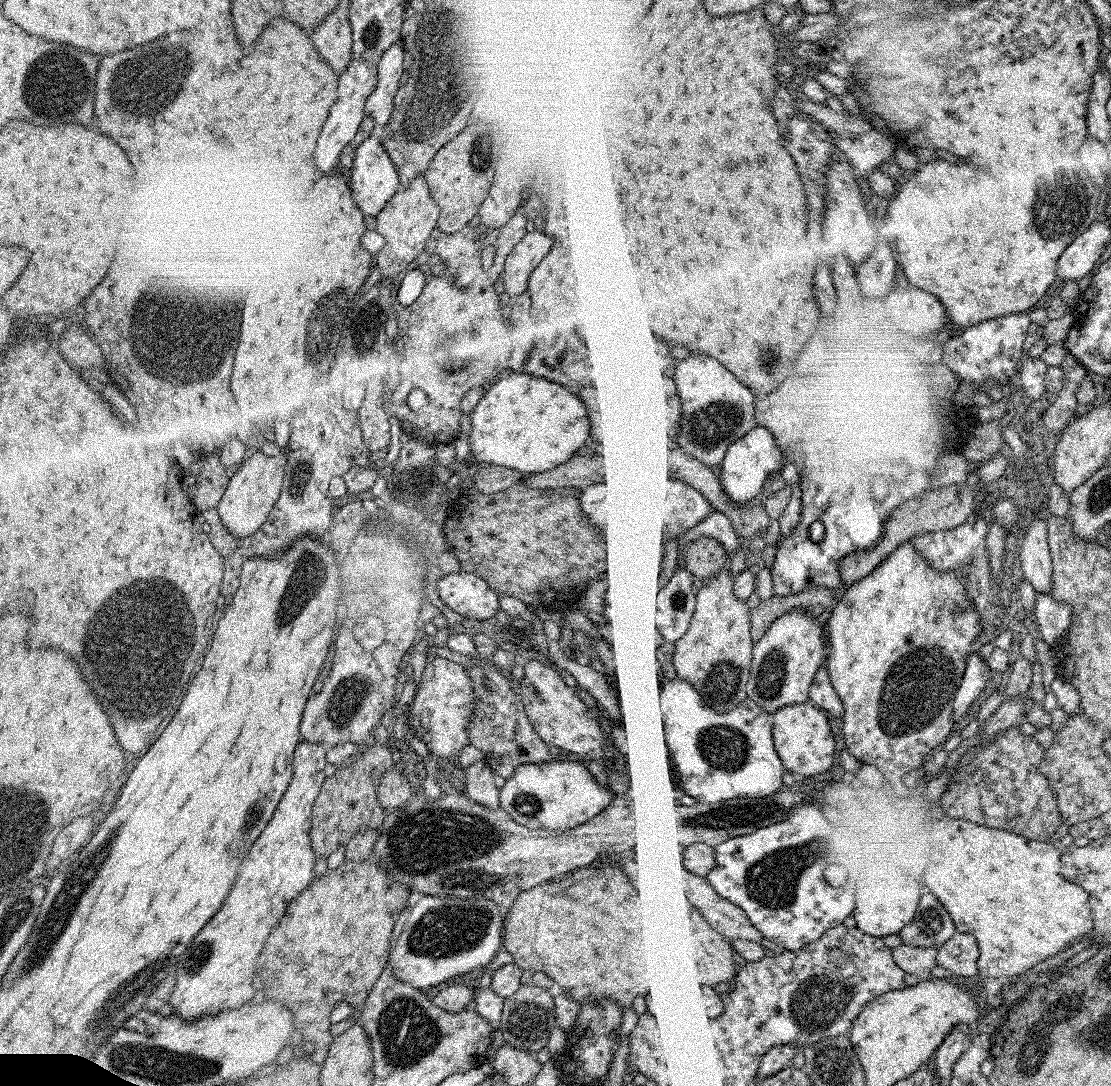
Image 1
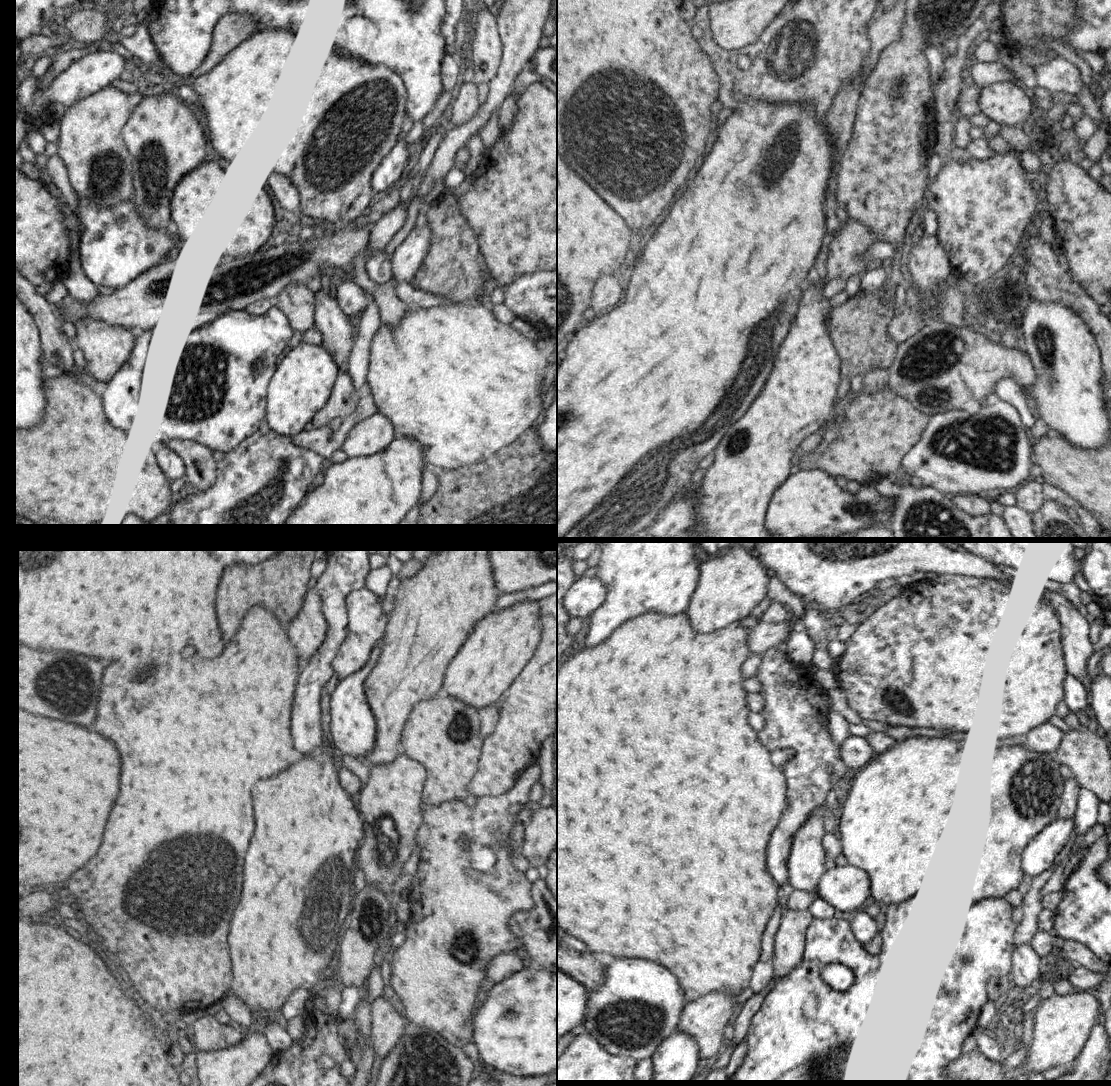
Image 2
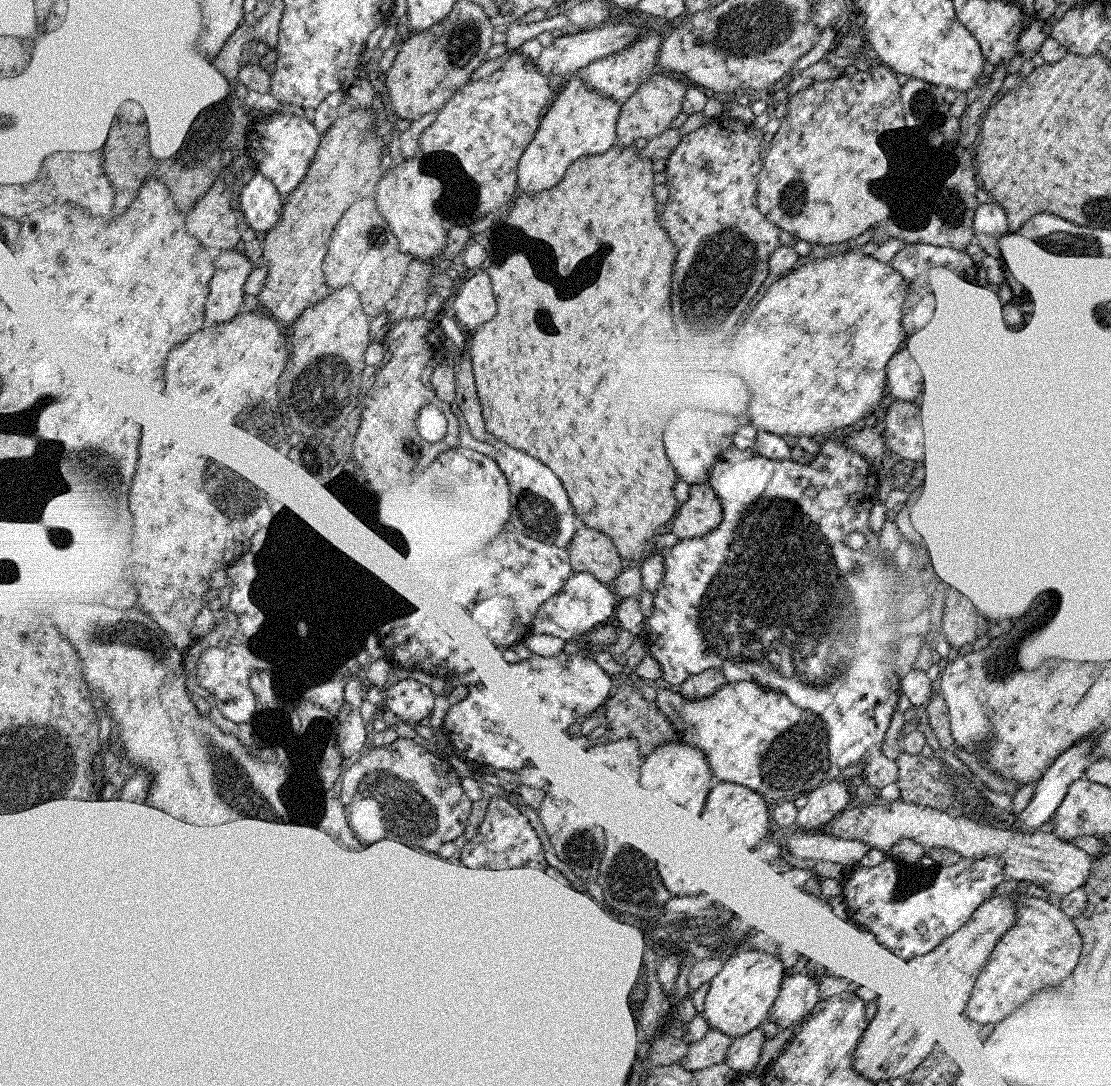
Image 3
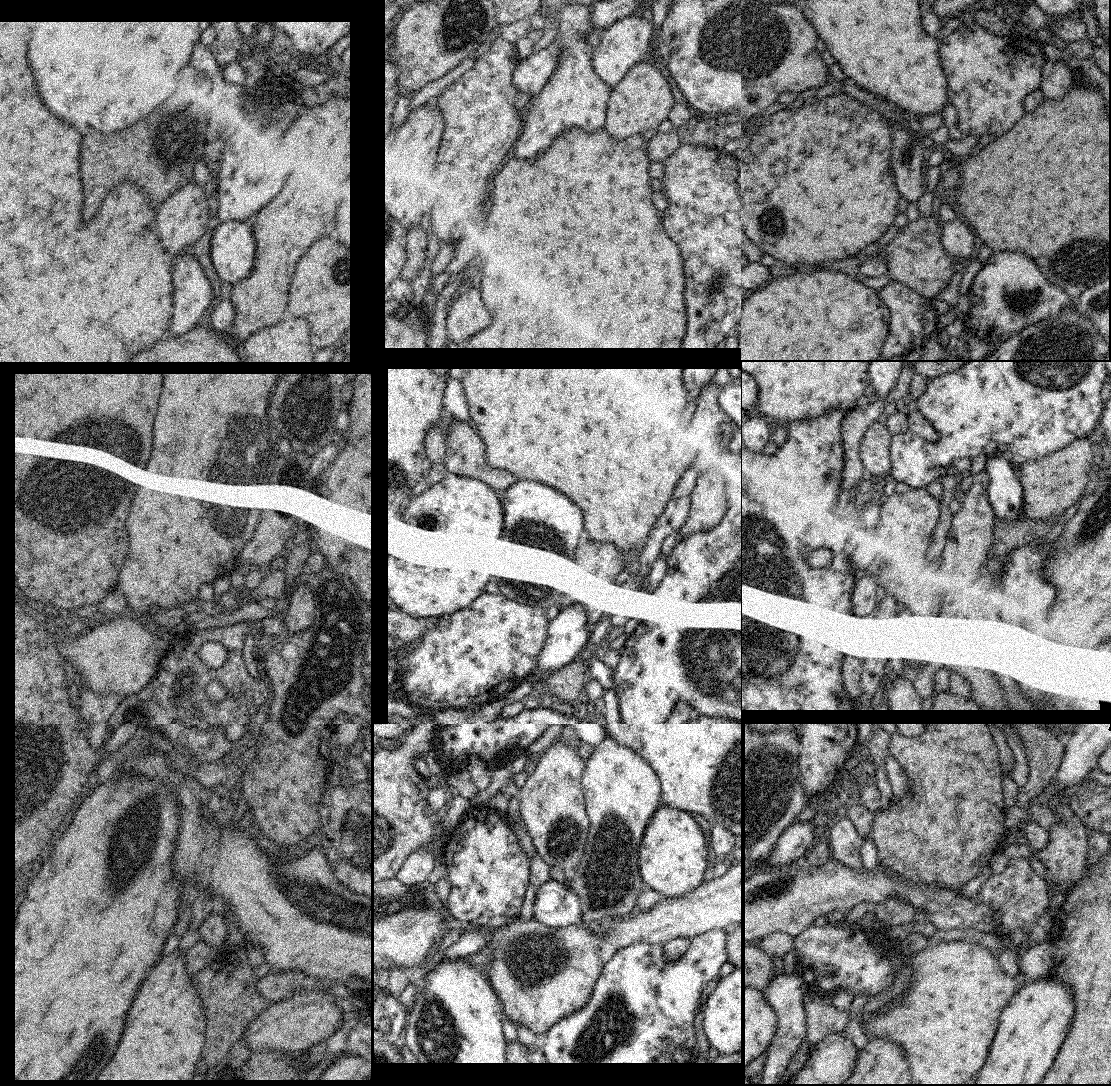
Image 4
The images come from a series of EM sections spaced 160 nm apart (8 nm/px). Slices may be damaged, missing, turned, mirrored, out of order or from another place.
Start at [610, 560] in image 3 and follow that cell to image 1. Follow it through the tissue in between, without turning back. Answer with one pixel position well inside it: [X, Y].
[784, 415]

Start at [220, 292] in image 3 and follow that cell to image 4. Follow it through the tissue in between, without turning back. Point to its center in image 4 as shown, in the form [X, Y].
[195, 295]

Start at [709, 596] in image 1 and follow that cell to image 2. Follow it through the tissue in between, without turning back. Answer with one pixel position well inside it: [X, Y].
[97, 165]

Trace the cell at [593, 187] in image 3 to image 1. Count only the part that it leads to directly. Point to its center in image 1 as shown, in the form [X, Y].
[687, 199]

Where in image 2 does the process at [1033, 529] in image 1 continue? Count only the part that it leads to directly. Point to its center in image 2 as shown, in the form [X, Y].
[486, 47]

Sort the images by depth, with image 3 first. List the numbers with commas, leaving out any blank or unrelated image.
3, 4, 2, 1

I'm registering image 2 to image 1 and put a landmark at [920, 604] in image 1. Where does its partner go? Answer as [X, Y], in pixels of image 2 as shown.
[360, 51]

